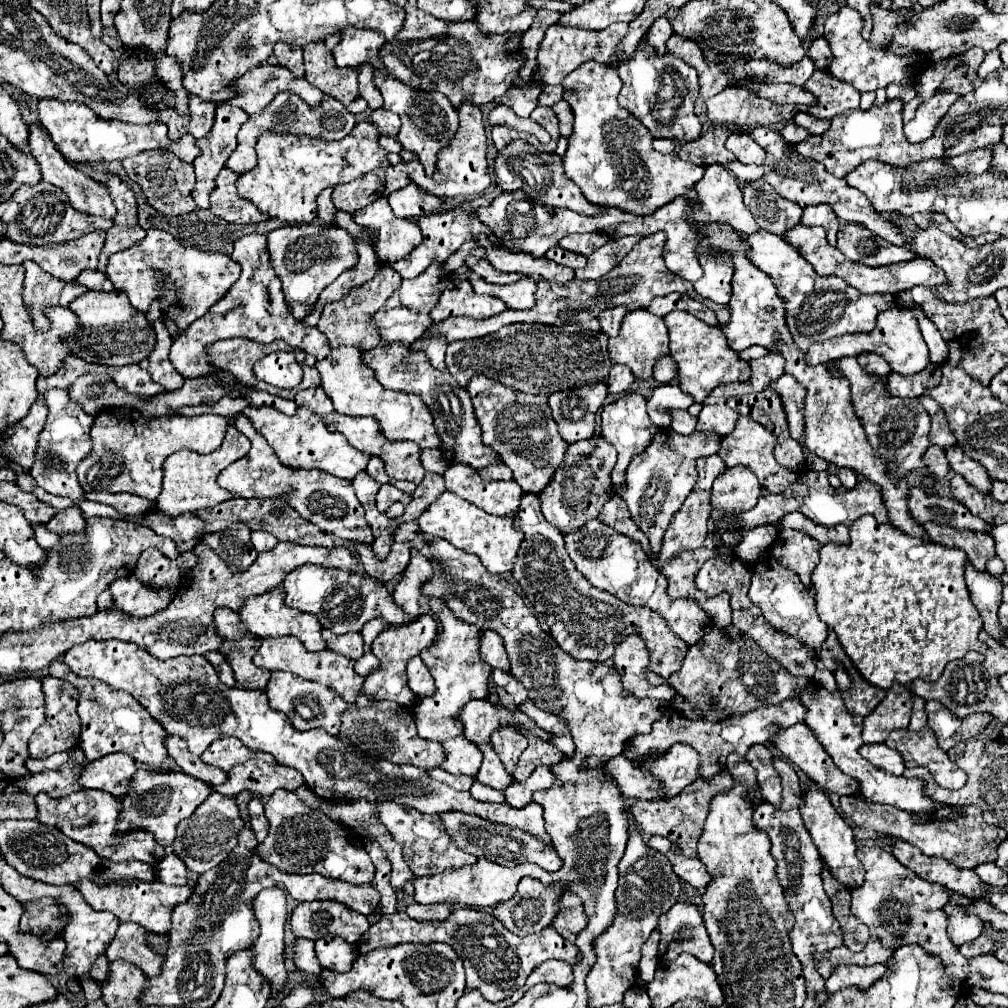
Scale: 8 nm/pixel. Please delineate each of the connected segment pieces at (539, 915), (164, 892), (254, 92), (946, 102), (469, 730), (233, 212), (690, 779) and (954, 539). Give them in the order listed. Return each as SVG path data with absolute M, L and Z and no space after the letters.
M523 878L515 896L507 902L499 902L493 916L517 936L537 934L553 922L559 894L559 888L543 888L537 880Z
M87 878L79 880L75 884L77 892L93 906L93 910L107 910L113 912L119 922L135 922L141 924L145 930L155 932L155 934L165 934L171 928L171 908L187 902L189 896L193 894L191 886L167 886L159 880L153 882L111 882L111 884L95 884Z
M263 62L261 66L255 66L251 68L247 74L243 74L241 78L233 80L231 86L237 90L237 94L229 100L229 104L233 106L239 106L241 110L245 110L247 114L255 114L255 112L261 112L273 98L275 94L279 92L293 92L293 94L299 94L307 104L311 106L317 106L321 104L323 100L323 92L319 88L315 88L313 84L309 84L305 78L295 78L285 66L279 66L279 64L271 64L271 62Z
M935 92L933 98L929 98L927 102L923 102L923 106L919 106L917 116L913 118L913 122L905 124L905 136L909 142L923 142L925 138L929 138L937 126L937 122L945 116L945 112L949 110L949 106L959 100L959 96L955 96L953 92Z
M473 700L471 704L467 704L459 712L459 720L463 724L463 736L467 740L471 740L477 748L481 748L483 752L489 750L489 746L491 746L489 736L499 724L513 724L515 728L521 726L523 730L531 728L531 732L535 732L539 738L549 740L549 734L543 732L541 728L537 728L533 724L533 720L529 720L523 712L519 712L519 710L507 712L507 708L493 706L487 700Z
M223 168L215 180L215 190L209 196L209 212L213 216L219 216L231 224L257 224L269 220L267 214L263 214L255 204L249 200L243 200L237 194L235 182L241 174Z
M675 744L667 754L659 756L659 760L651 760L651 764L641 764L641 768L655 772L655 776L663 780L667 796L677 796L685 786L693 784L701 776L701 758L697 750L693 750L689 744Z
M925 522L925 530L929 534L929 540L949 548L961 548L963 552L967 552L971 564L977 570L985 570L987 560L993 558L993 538L985 532L949 528L935 522Z

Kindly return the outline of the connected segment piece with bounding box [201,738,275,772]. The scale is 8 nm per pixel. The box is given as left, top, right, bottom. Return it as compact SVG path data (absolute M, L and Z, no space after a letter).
M223 738L223 740L215 740L215 744L211 744L211 748L207 748L207 752L201 756L207 764L213 764L225 772L229 772L235 764L241 764L249 758L261 758L265 762L275 762L275 758L271 758L265 752L253 752L251 748L239 744L239 740L235 738Z

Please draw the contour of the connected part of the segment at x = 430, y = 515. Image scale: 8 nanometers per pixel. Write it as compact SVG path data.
M443 492L421 516L419 526L425 534L443 538L451 542L455 548L465 550L469 554L475 554L481 558L483 566L493 574L505 574L513 570L515 556L519 550L519 544L523 540L523 532L513 528L515 516L491 516L483 512L481 508L475 508L473 504L467 504L467 500L459 500L453 492Z

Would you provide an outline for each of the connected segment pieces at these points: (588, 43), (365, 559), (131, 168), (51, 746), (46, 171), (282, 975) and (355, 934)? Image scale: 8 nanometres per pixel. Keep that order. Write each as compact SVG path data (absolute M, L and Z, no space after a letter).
M615 22L611 28L605 28L603 32L587 32L587 30L577 30L577 28L563 28L559 24L553 24L545 40L539 46L539 56L537 56L537 76L539 80L547 84L561 84L563 78L579 68L583 62L595 60L601 64L609 64L611 56L615 54L615 48L621 44L623 36L627 34L627 22Z
M357 542L355 544L355 554L359 556L359 562L365 566L365 574L369 574L371 578L379 580L379 582L389 582L393 578L397 578L399 574L405 572L407 564L409 564L409 542L397 542L393 544L387 560L377 560L371 546Z
M151 150L151 152L141 152L139 156L123 160L127 176L137 182L147 198L147 202L161 214L167 216L181 216L187 212L193 212L197 206L191 198L191 190L195 186L195 172L193 164L187 164L179 160L173 152L169 150Z
M53 676L43 678L43 692L47 700L47 722L37 728L29 740L29 756L31 758L49 758L55 752L65 752L73 748L79 740L79 728L81 728L81 718L77 714L77 688L69 684L67 680L59 680Z
M31 124L31 142L29 144L29 152L37 158L39 166L41 166L41 172L43 172L43 180L61 188L67 198L69 198L69 204L79 210L79 212L87 212L87 214L93 214L93 216L107 216L107 218L113 218L115 216L115 206L109 198L109 192L107 188L103 188L103 184L91 180L87 176L87 172L81 172L77 170L73 164L67 164L67 160L63 160L61 152L55 148L51 136L43 130L43 128L37 128Z
M271 886L261 890L255 898L253 898L253 910L255 916L261 924L261 934L257 938L257 942L253 944L253 952L255 952L255 960L253 966L269 978L273 992L281 992L285 982L287 982L287 970L283 964L283 952L285 952L285 944L283 944L283 928L285 928L285 920L287 920L287 900L285 900L285 890L279 886Z
M325 900L299 902L291 916L291 928L297 938L319 940L327 934L335 934L349 944L355 944L367 932L369 922L365 916L359 916L359 912Z

